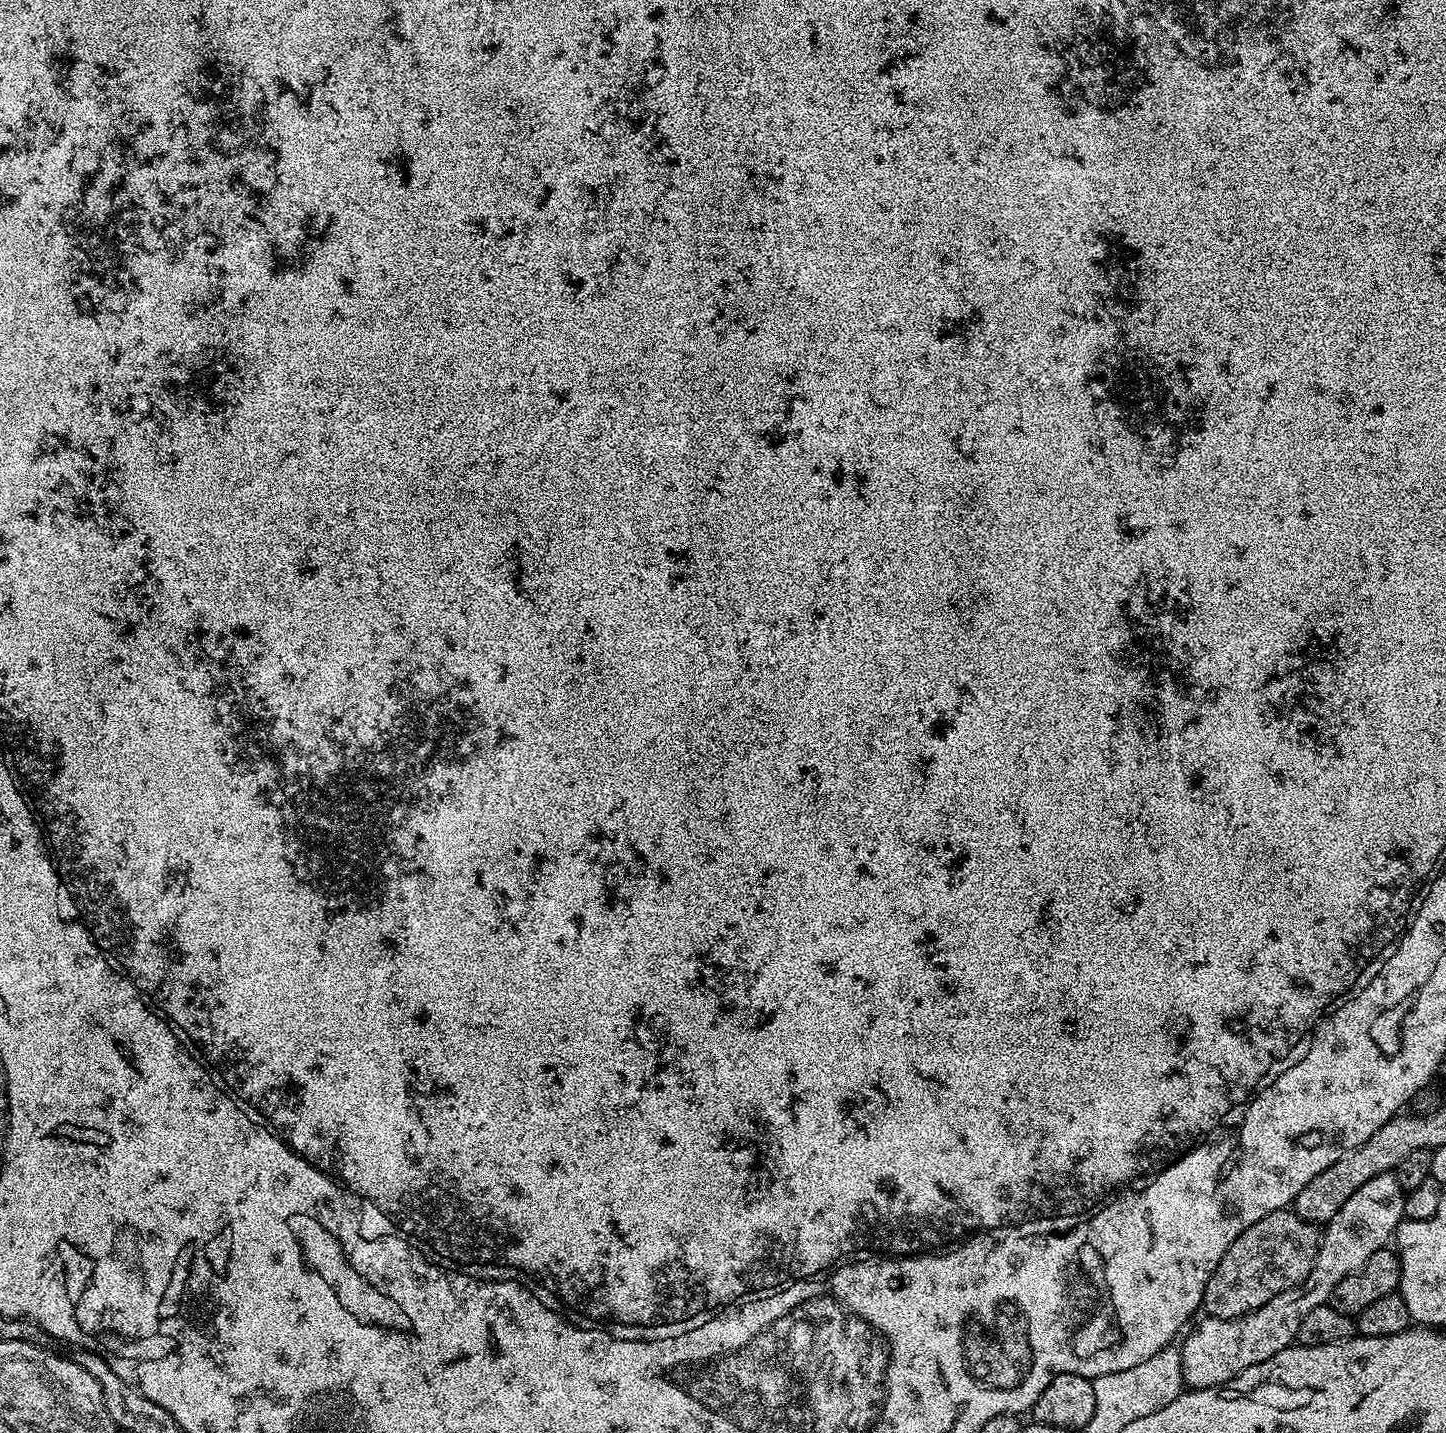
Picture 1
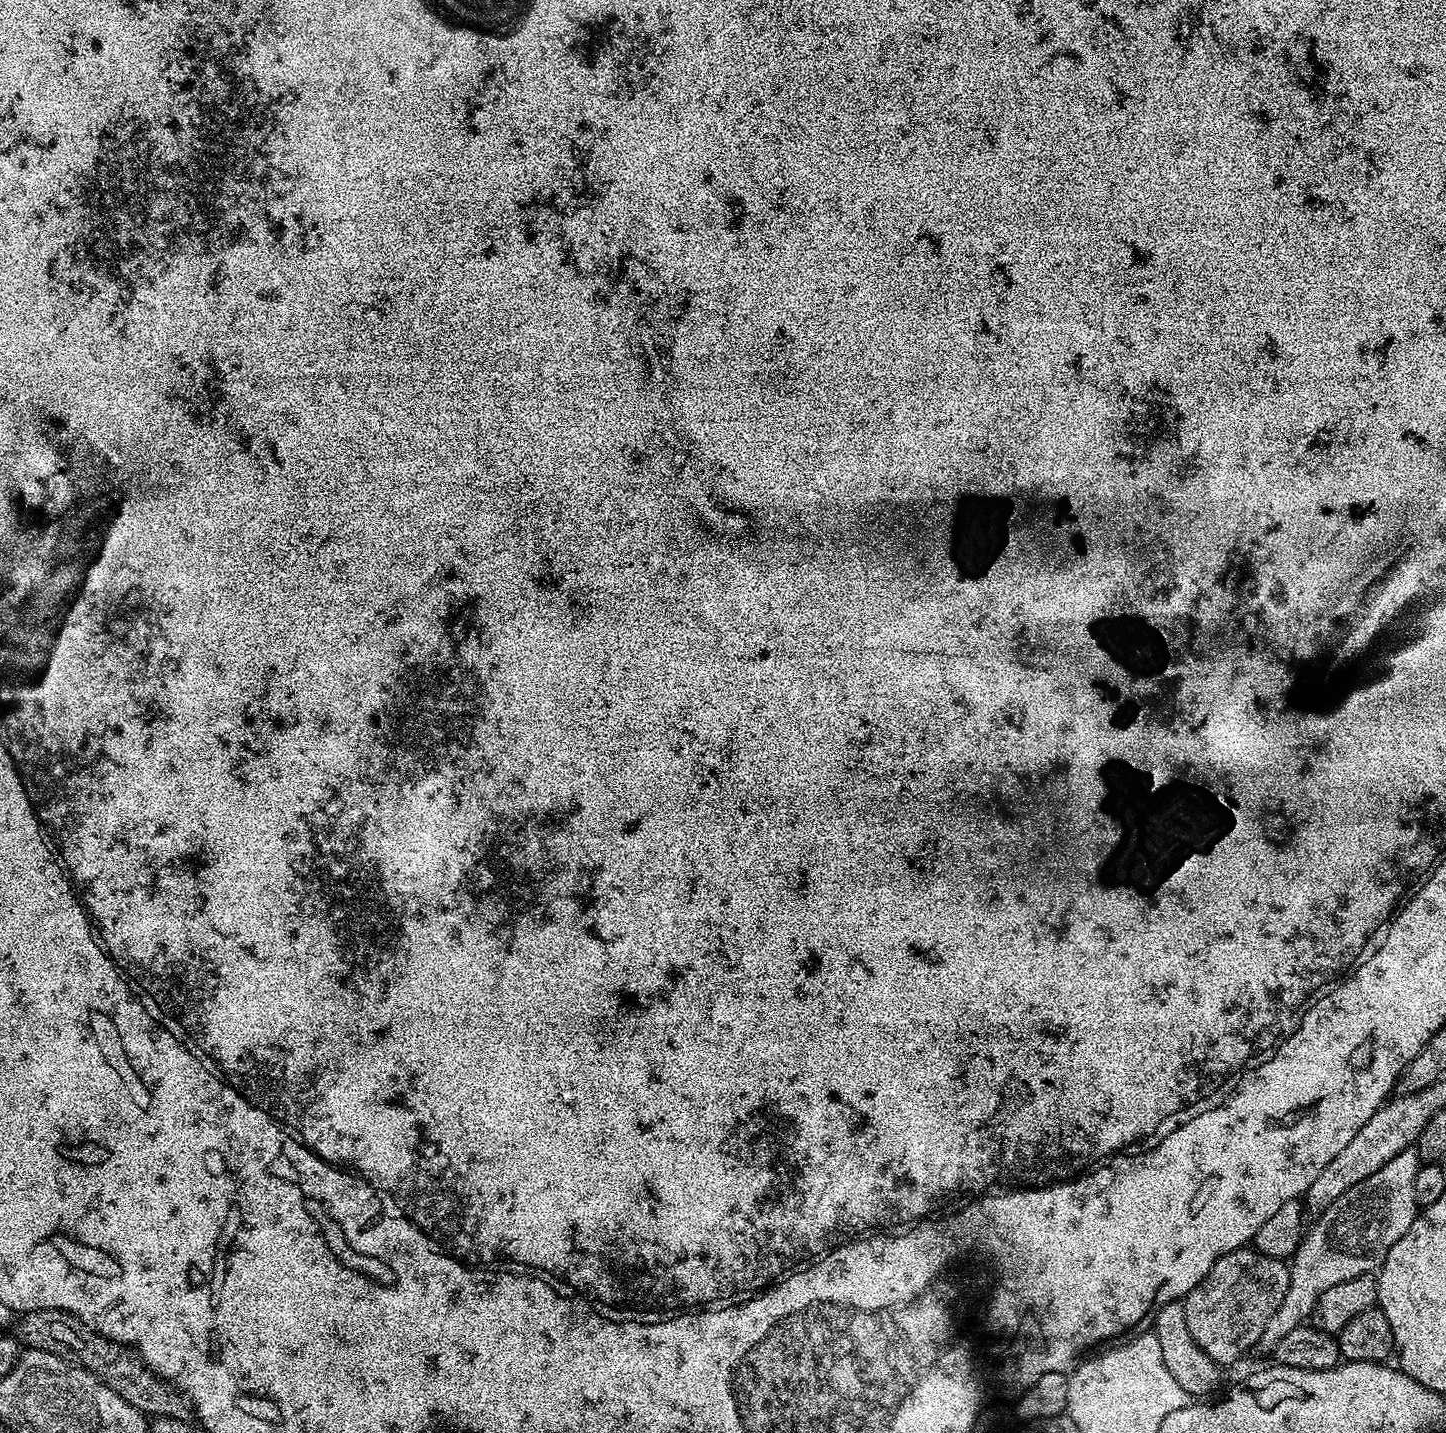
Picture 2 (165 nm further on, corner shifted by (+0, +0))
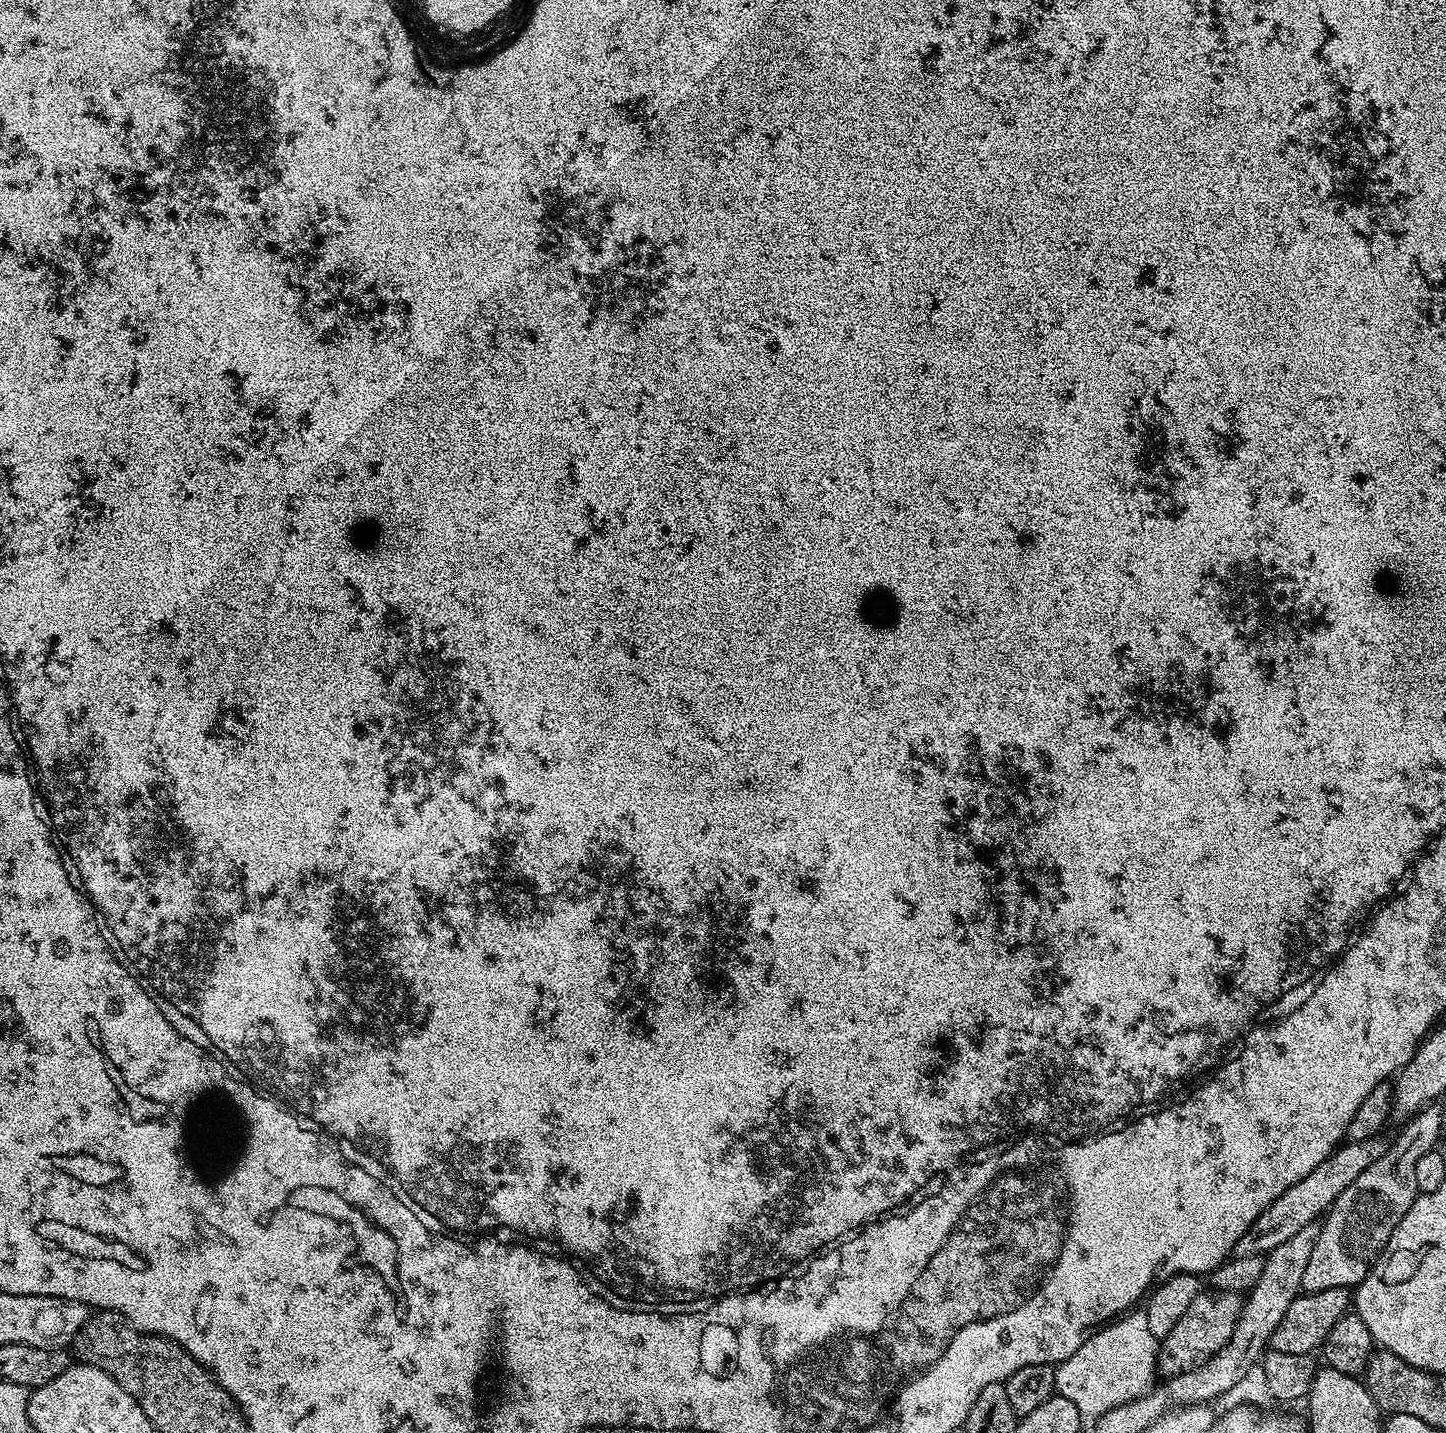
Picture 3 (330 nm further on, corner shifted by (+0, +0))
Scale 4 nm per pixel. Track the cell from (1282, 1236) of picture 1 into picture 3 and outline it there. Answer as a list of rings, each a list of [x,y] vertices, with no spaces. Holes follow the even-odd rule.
[[[1201,1291],[1178,1319],[1178,1324],[1159,1341],[1159,1375],[1171,1378],[1186,1374],[1190,1370],[1200,1368],[1211,1356],[1218,1354],[1218,1350],[1222,1350],[1222,1346],[1230,1342],[1242,1309],[1244,1300],[1239,1292]]]

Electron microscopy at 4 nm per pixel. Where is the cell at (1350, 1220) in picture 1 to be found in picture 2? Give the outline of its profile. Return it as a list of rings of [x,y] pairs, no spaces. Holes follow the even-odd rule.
[[[1415,1147],[1402,1150],[1390,1162],[1382,1166],[1382,1170],[1374,1170],[1370,1178],[1358,1182],[1342,1198],[1335,1200],[1329,1208],[1319,1213],[1315,1217],[1316,1225],[1307,1229],[1306,1235],[1300,1242],[1300,1249],[1296,1255],[1291,1257],[1290,1267],[1290,1286],[1286,1290],[1284,1304],[1266,1322],[1266,1330],[1262,1330],[1262,1338],[1259,1347],[1274,1350],[1290,1330],[1301,1327],[1311,1317],[1313,1310],[1316,1309],[1318,1298],[1330,1290],[1330,1286],[1338,1286],[1338,1282],[1346,1282],[1346,1278],[1358,1278],[1375,1273],[1384,1265],[1386,1254],[1390,1254],[1390,1246],[1410,1230],[1410,1226],[1415,1222],[1418,1215],[1418,1205],[1414,1198],[1414,1174],[1418,1174],[1422,1161],[1416,1153]]]

